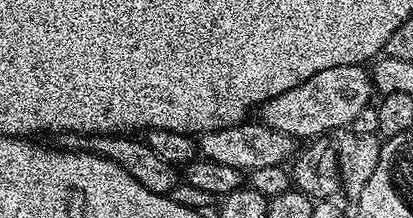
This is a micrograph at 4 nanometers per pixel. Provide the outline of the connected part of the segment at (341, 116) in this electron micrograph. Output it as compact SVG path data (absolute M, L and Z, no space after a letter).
M364 65L333 66L313 74L299 86L267 100L260 107L259 118L271 129L281 130L297 140L319 135L322 137L339 128L350 127L361 110L370 105L374 92L370 71Z

